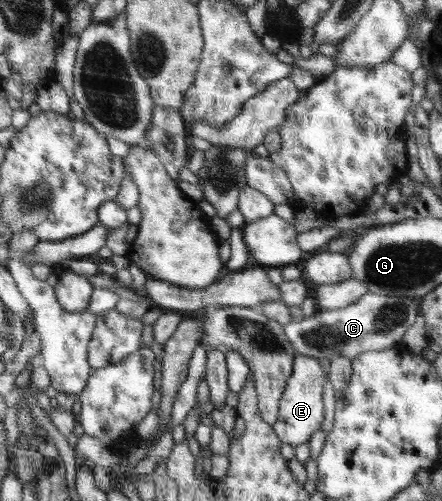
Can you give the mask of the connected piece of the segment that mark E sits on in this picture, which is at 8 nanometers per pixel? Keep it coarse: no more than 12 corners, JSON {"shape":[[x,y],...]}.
{"shape":[[296,352],[273,431],[301,445],[324,420],[323,367]]}

